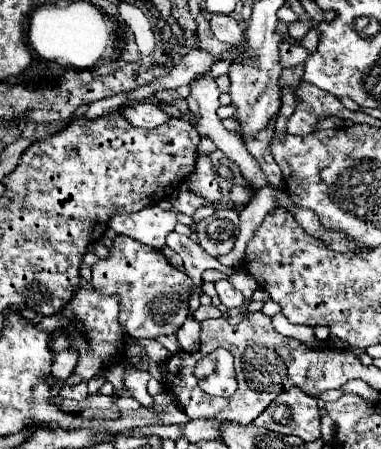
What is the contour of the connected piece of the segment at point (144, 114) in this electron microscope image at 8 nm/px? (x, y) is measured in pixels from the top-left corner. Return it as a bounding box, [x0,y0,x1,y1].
[119,104,171,128]

